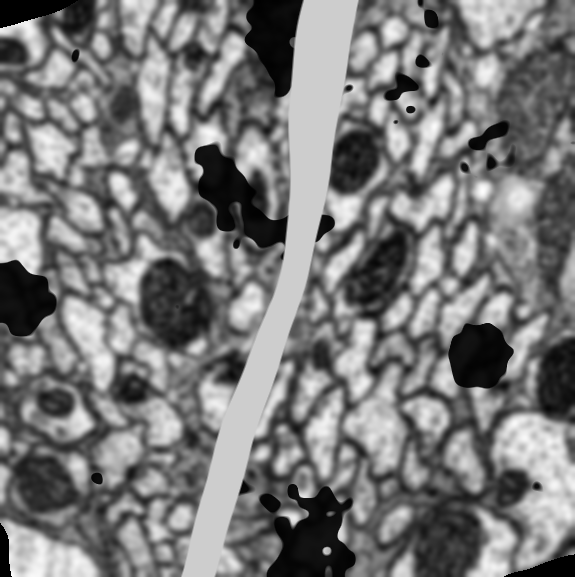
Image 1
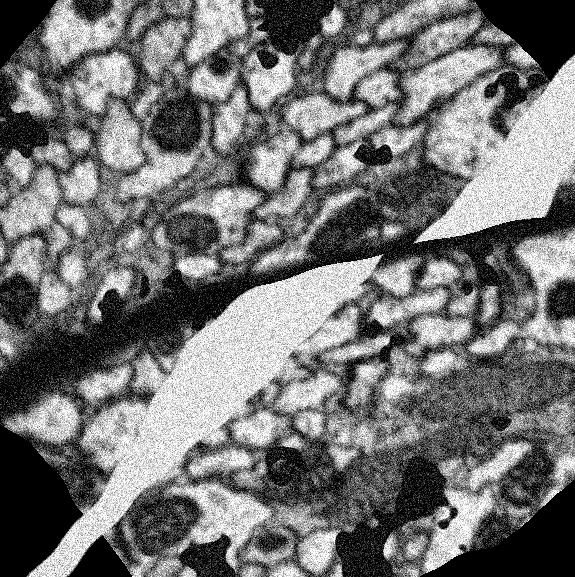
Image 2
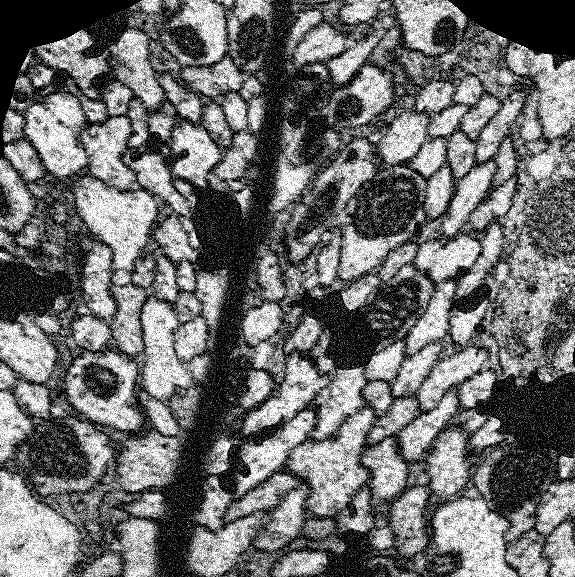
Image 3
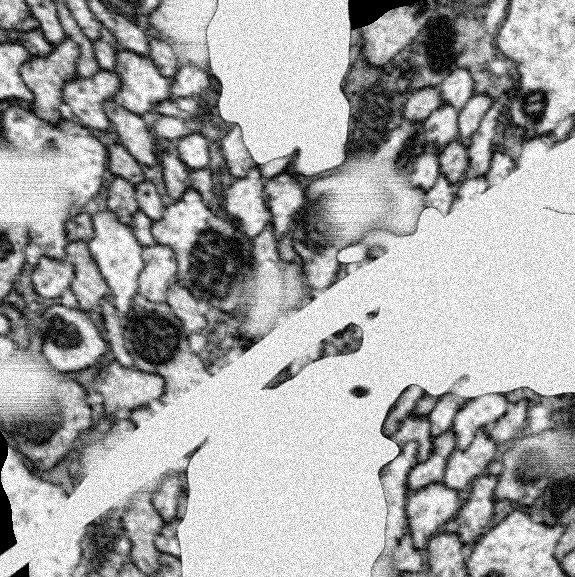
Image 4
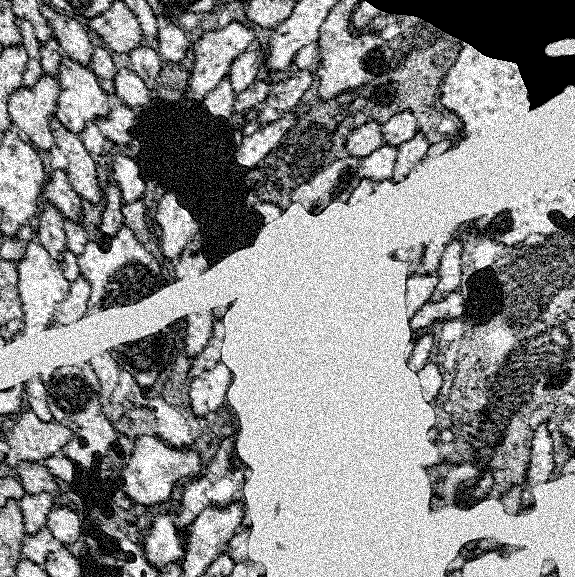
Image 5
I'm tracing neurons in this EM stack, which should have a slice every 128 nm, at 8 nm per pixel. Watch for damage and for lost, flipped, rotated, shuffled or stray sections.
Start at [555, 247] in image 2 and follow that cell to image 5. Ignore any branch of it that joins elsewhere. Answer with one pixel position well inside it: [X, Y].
[504, 88]

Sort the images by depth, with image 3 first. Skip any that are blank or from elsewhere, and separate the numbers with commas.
3, 1, 5, 4, 2

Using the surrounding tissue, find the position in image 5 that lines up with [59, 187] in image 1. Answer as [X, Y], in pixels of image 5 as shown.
[79, 161]

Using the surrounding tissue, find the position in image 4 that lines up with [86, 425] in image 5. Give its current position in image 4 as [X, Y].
[179, 381]

